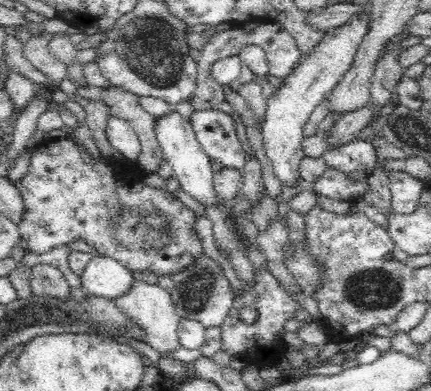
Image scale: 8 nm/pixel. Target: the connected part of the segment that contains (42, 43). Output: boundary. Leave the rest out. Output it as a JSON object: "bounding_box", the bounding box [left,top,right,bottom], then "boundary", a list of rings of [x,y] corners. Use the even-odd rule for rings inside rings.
{"bounding_box":[23,33,67,89],"boundary":[[[50,33],[40,38],[30,37],[30,40],[23,44],[23,55],[32,63],[32,66],[41,70],[48,76],[52,83],[52,89],[59,88],[60,82],[67,78],[67,65],[60,62],[59,58],[54,58],[48,50]]]}

